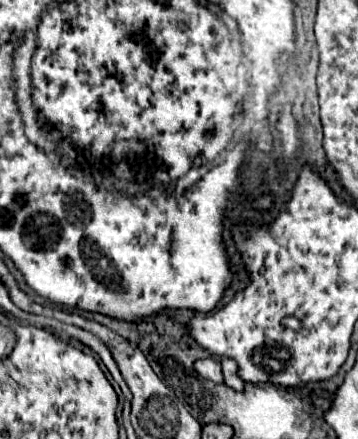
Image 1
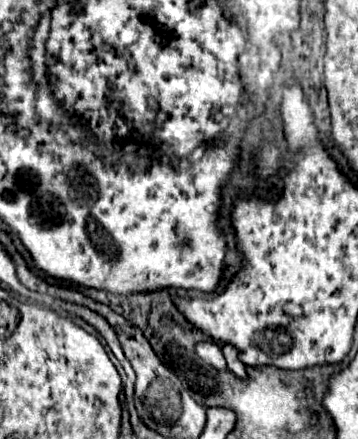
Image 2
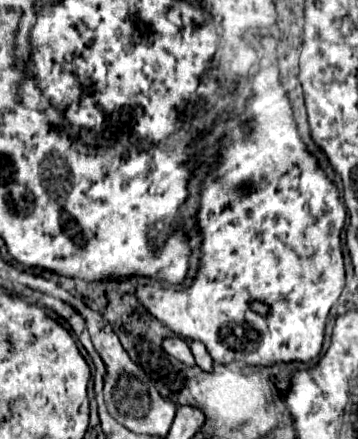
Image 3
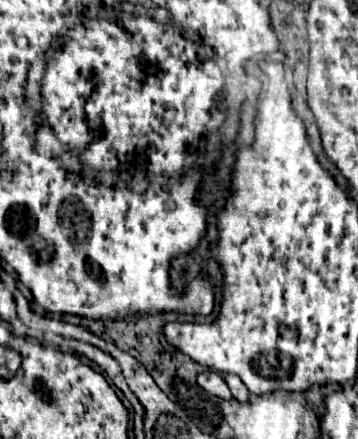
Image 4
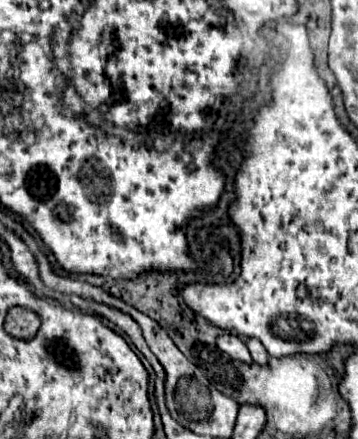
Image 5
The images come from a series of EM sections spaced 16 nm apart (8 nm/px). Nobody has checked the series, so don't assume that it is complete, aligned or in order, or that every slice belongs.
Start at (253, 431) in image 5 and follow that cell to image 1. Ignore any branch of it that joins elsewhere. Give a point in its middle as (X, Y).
(216, 437)

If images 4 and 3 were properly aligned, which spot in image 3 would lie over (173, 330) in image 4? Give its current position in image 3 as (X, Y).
(143, 292)

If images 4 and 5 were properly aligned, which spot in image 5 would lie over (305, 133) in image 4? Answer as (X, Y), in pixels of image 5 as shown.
(327, 97)

